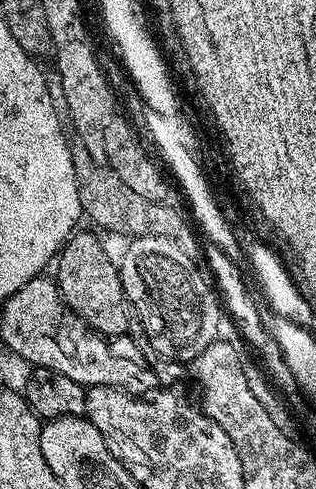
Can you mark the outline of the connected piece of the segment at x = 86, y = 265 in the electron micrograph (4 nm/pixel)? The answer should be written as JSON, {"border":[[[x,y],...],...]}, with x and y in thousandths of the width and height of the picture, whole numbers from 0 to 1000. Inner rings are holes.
{"border":[[[250,470],[212,489],[177,530],[184,595],[212,628],[326,689],[386,685],[418,661],[418,630],[399,611],[386,558],[370,536],[348,532],[335,505],[285,472]]]}

